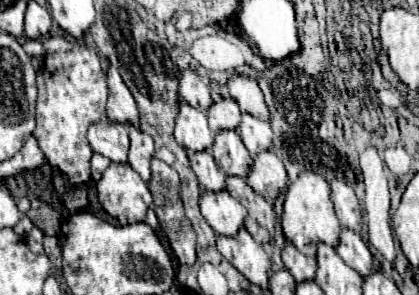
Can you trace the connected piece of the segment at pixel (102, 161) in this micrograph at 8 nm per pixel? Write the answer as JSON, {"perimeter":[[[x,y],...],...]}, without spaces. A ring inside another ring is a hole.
{"perimeter":[[[94,154],[92,160],[90,160],[90,164],[92,164],[92,178],[98,180],[102,176],[102,172],[110,166],[110,160],[104,158],[102,154]]]}

